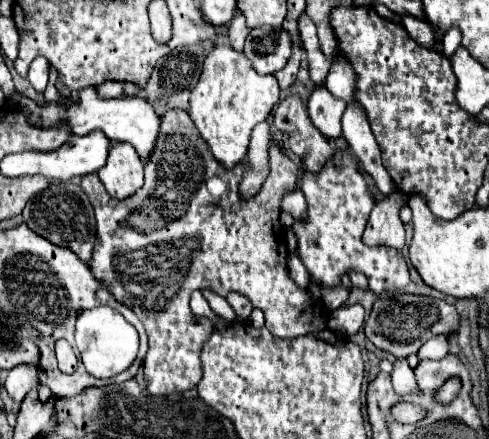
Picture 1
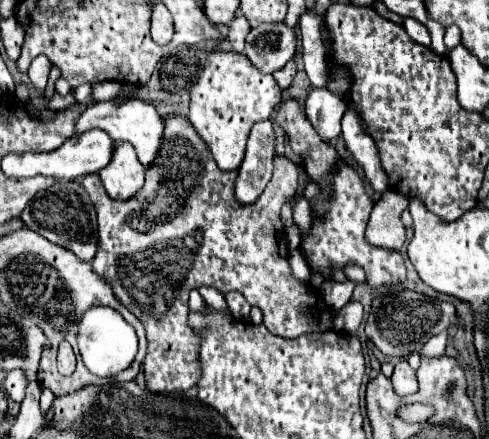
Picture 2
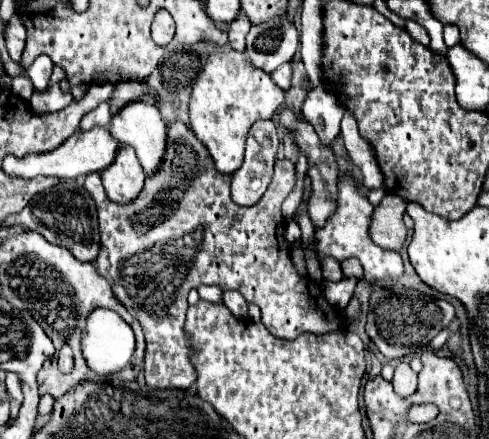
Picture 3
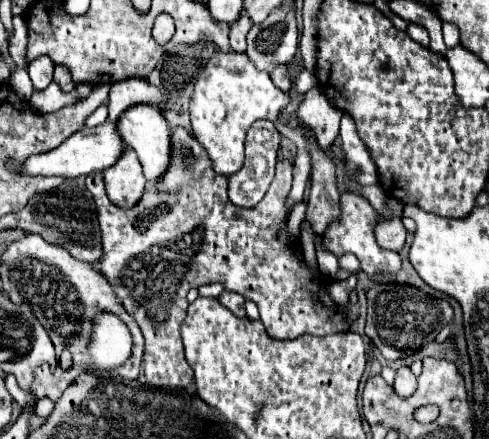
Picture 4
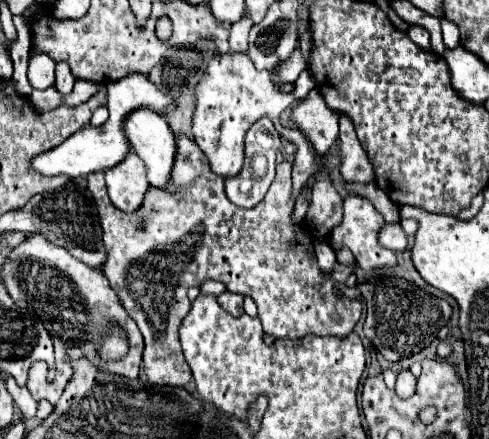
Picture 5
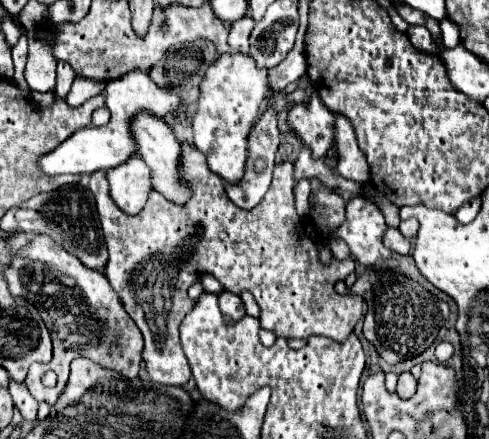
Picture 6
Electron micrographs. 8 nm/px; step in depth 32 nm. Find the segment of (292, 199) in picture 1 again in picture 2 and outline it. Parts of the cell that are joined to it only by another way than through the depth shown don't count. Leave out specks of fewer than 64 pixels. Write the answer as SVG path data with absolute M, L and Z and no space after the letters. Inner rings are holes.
M298 196L294 202L294 222L300 226L302 232L310 232L310 228L312 228L310 202L304 196Z

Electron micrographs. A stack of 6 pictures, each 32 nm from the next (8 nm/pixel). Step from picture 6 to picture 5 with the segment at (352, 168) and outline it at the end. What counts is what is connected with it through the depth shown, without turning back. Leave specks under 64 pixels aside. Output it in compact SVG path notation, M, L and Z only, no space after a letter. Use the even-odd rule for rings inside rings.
M344 114L340 116L338 140L340 140L340 154L342 154L342 160L340 160L342 178L362 182L362 184L374 182L372 164L368 164L368 156L364 148L360 148L360 142L356 140L354 124Z

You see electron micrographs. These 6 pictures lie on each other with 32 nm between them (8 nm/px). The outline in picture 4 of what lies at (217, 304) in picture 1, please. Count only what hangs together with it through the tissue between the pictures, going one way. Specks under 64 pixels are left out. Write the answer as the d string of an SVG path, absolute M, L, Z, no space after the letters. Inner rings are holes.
M214 282L214 284L204 284L198 288L198 292L202 296L208 296L208 298L218 298L222 292L224 292L224 286L220 282Z

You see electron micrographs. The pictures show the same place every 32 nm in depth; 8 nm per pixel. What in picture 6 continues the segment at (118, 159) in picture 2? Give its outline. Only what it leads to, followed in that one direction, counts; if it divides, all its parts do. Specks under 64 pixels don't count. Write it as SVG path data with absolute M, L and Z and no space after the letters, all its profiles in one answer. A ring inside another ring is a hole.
M140 156L108 170L110 194L126 214L138 214L152 190L152 172Z

